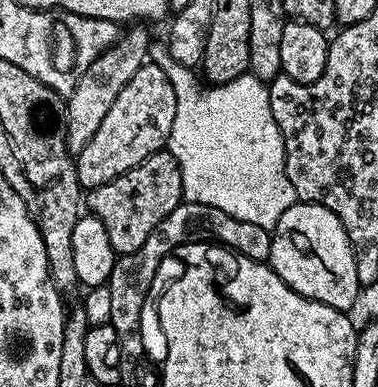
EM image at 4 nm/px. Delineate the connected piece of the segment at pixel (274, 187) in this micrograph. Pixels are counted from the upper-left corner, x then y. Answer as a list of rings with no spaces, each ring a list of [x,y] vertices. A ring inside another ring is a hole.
[[[152,44],[149,61],[165,71],[165,75],[173,83],[173,95],[177,95],[177,115],[173,115],[175,126],[169,131],[165,149],[173,155],[173,159],[177,159],[181,167],[183,201],[195,207],[208,205],[209,208],[216,209],[219,215],[235,211],[231,209],[243,209],[242,221],[268,231],[274,230],[281,215],[285,215],[290,205],[296,204],[297,198],[293,183],[289,183],[289,175],[285,171],[285,143],[276,140],[279,128],[269,107],[267,85],[248,71],[224,85],[211,85],[203,93],[196,70],[178,65],[166,44]]]

